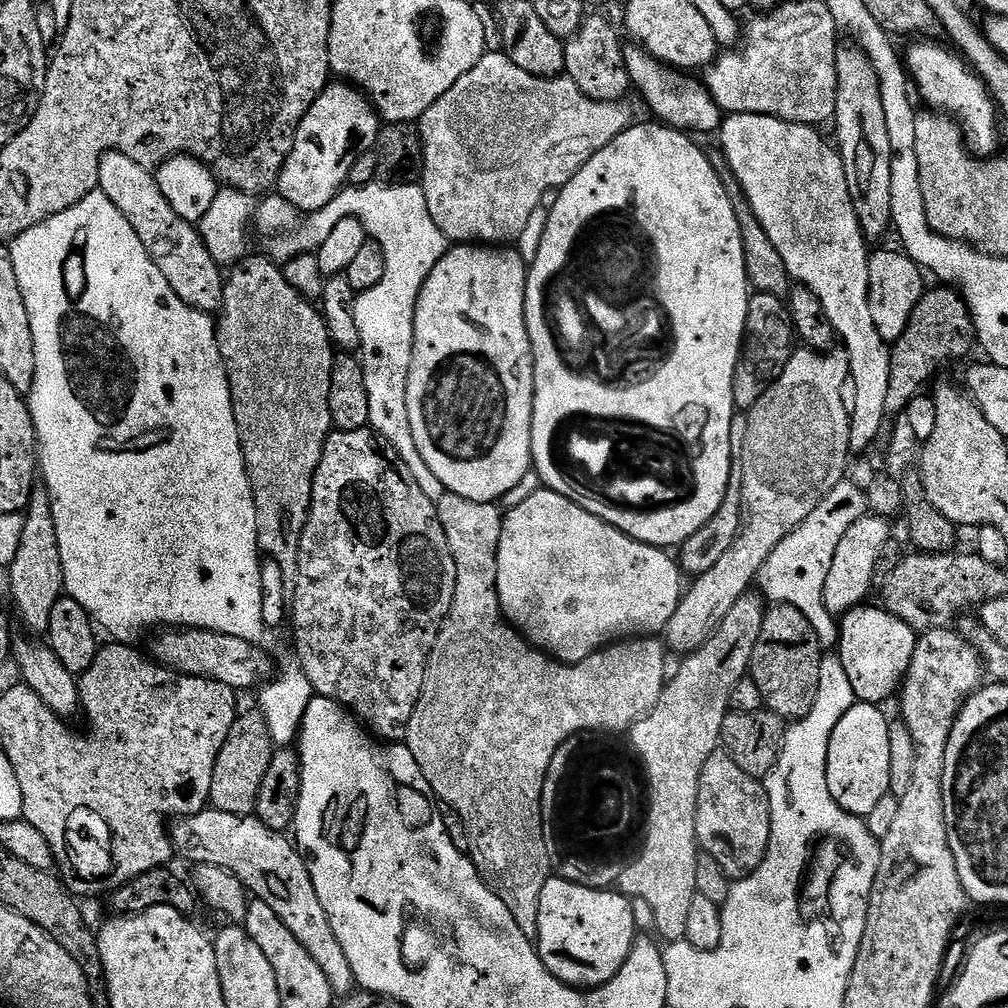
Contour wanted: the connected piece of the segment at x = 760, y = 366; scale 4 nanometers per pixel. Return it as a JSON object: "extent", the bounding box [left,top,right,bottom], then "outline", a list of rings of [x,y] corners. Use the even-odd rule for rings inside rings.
{"extent":[734,292,794,410],"outline":[[[756,292],[748,301],[748,317],[744,327],[744,341],[734,370],[734,402],[737,409],[747,410],[766,394],[766,390],[786,370],[794,351],[794,329],[788,305],[781,297]]]}

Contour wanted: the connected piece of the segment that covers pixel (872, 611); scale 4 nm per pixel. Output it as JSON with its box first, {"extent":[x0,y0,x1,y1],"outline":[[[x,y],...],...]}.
{"extent":[839,607,918,706],"outline":[[[868,607],[851,608],[839,621],[840,664],[852,687],[851,695],[859,703],[880,706],[885,703],[883,700],[888,700],[891,696],[893,699],[897,695],[914,658],[918,633],[897,616],[891,616],[883,607]]]}

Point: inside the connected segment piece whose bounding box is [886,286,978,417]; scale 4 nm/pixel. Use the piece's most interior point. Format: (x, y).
(941, 329)

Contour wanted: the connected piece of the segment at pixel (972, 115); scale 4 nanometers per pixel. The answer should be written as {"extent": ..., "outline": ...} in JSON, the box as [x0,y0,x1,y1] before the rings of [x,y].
{"extent":[906,42,1001,158],"outline":[[[916,42],[913,43],[916,45],[909,50],[908,56],[906,52],[906,67],[915,91],[918,96],[920,91],[920,96],[928,103],[925,105],[929,109],[962,122],[962,139],[973,156],[987,158],[997,155],[1001,147],[1000,132],[996,129],[998,108],[988,88],[963,56],[936,43],[940,42]]]}

